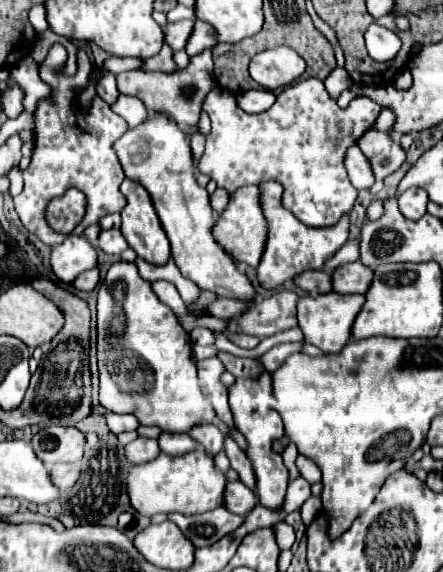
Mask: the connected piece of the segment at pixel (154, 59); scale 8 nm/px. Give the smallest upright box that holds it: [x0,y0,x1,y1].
[141,44,177,72]

